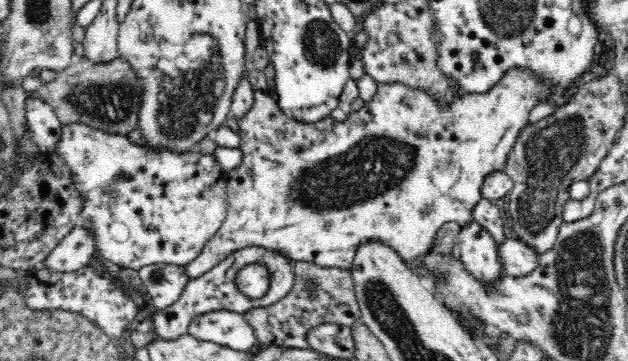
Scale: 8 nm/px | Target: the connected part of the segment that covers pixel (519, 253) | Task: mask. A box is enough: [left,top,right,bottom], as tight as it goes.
[498,239,540,277]

